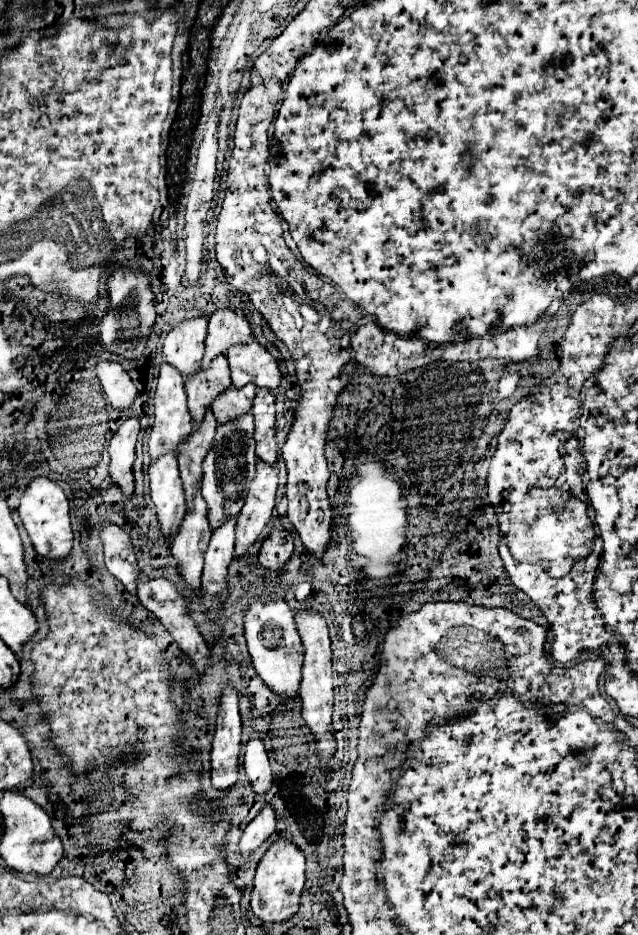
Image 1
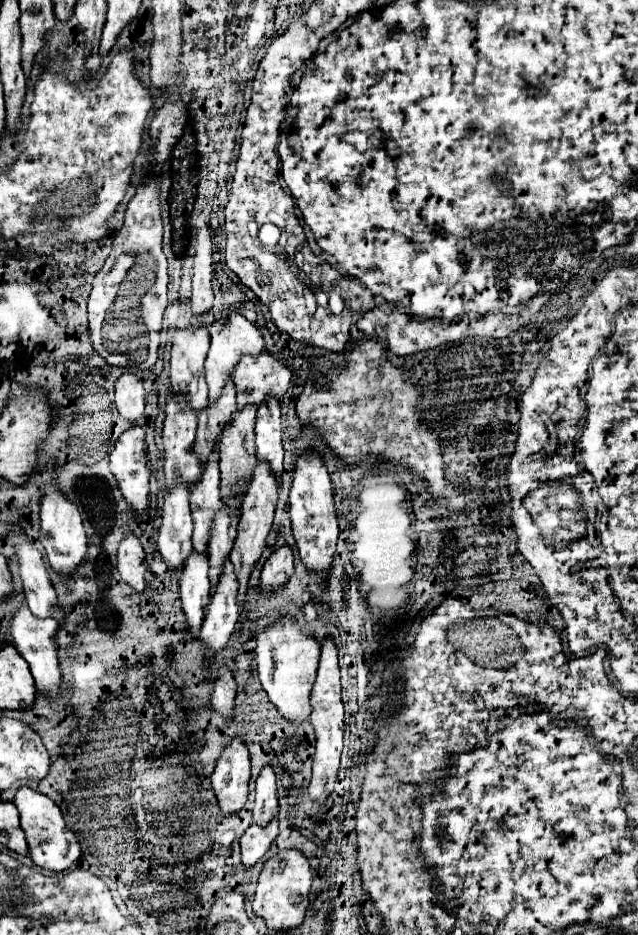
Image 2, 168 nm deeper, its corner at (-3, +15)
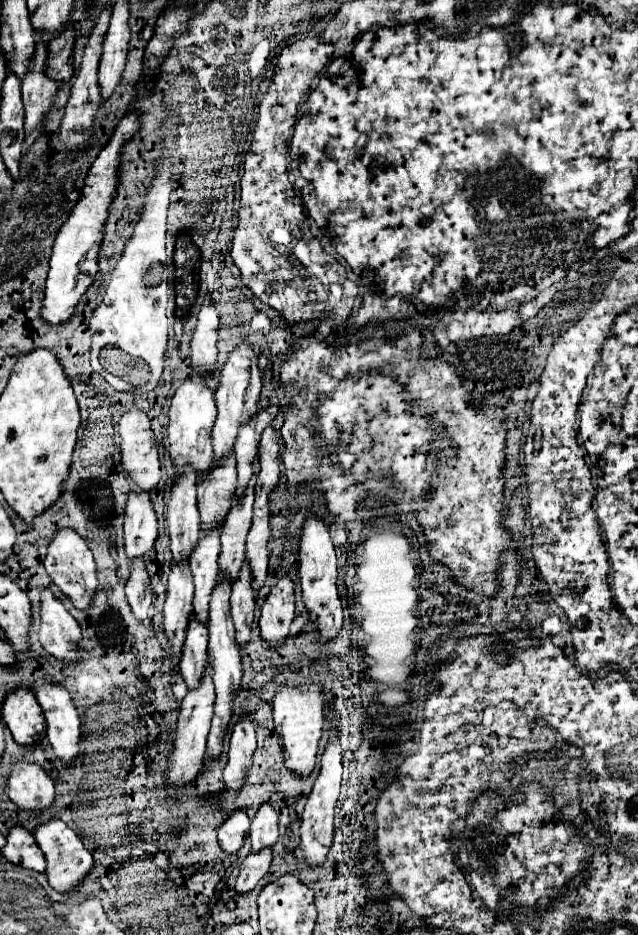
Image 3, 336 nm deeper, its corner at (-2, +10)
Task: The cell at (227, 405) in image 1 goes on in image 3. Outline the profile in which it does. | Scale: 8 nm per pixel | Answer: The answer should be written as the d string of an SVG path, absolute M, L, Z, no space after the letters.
M259 458L253 460L253 476L245 488L243 496L233 494L231 510L225 516L221 526L221 554L219 554L219 568L229 574L229 578L237 578L237 570L245 558L245 538L251 528L253 516L253 488L255 476L259 474Z

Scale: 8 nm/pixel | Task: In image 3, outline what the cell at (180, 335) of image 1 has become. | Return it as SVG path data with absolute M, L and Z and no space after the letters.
M187 378L175 390L169 406L169 452L175 466L181 470L185 464L191 464L195 472L205 472L213 466L213 448L211 448L211 428L217 416L215 400L211 388L203 378Z

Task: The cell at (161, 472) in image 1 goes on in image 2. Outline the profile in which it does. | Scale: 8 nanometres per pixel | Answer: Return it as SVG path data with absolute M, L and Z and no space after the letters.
M184 485L164 493L158 551L170 571L182 571L182 561L192 553L192 515Z

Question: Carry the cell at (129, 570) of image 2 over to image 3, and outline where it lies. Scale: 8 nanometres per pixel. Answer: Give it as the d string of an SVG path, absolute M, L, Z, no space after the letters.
M133 558L131 570L129 570L129 580L125 584L125 594L127 594L127 600L131 604L133 614L139 620L145 620L147 610L149 610L155 594L149 586L149 574L147 574L143 558Z

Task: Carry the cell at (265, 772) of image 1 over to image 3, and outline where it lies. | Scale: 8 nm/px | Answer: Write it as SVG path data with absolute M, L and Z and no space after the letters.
M263 802L251 820L249 838L253 844L253 850L261 850L265 846L273 846L277 840L277 812L269 802Z

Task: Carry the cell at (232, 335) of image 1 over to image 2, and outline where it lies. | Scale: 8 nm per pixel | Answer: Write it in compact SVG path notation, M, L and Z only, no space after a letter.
M238 311L230 313L224 319L214 321L210 325L210 339L212 339L212 345L210 345L210 351L208 351L208 357L206 357L206 383L210 387L210 401L214 403L222 395L226 381L232 379L238 361L244 355L264 353L264 339L262 339L260 329L254 323L250 323L244 315L240 315Z

